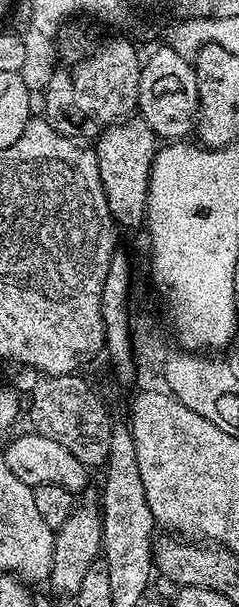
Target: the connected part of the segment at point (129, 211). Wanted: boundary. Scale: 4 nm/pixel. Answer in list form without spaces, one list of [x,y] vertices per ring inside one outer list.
[[[140,117],[122,119],[104,128],[95,141],[99,177],[107,193],[107,205],[114,220],[125,227],[137,227],[146,222],[149,201],[149,178],[159,150],[157,134]]]

